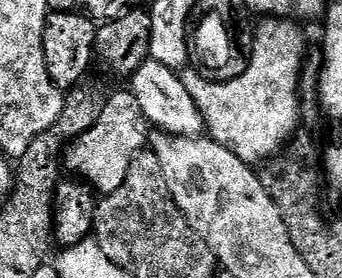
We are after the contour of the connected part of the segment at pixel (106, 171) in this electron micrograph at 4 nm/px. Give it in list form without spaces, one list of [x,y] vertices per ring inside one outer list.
[[[126,90],[110,96],[98,122],[74,142],[76,174],[97,193],[113,194],[125,182],[133,159],[145,149],[148,130],[149,123],[133,91]]]

